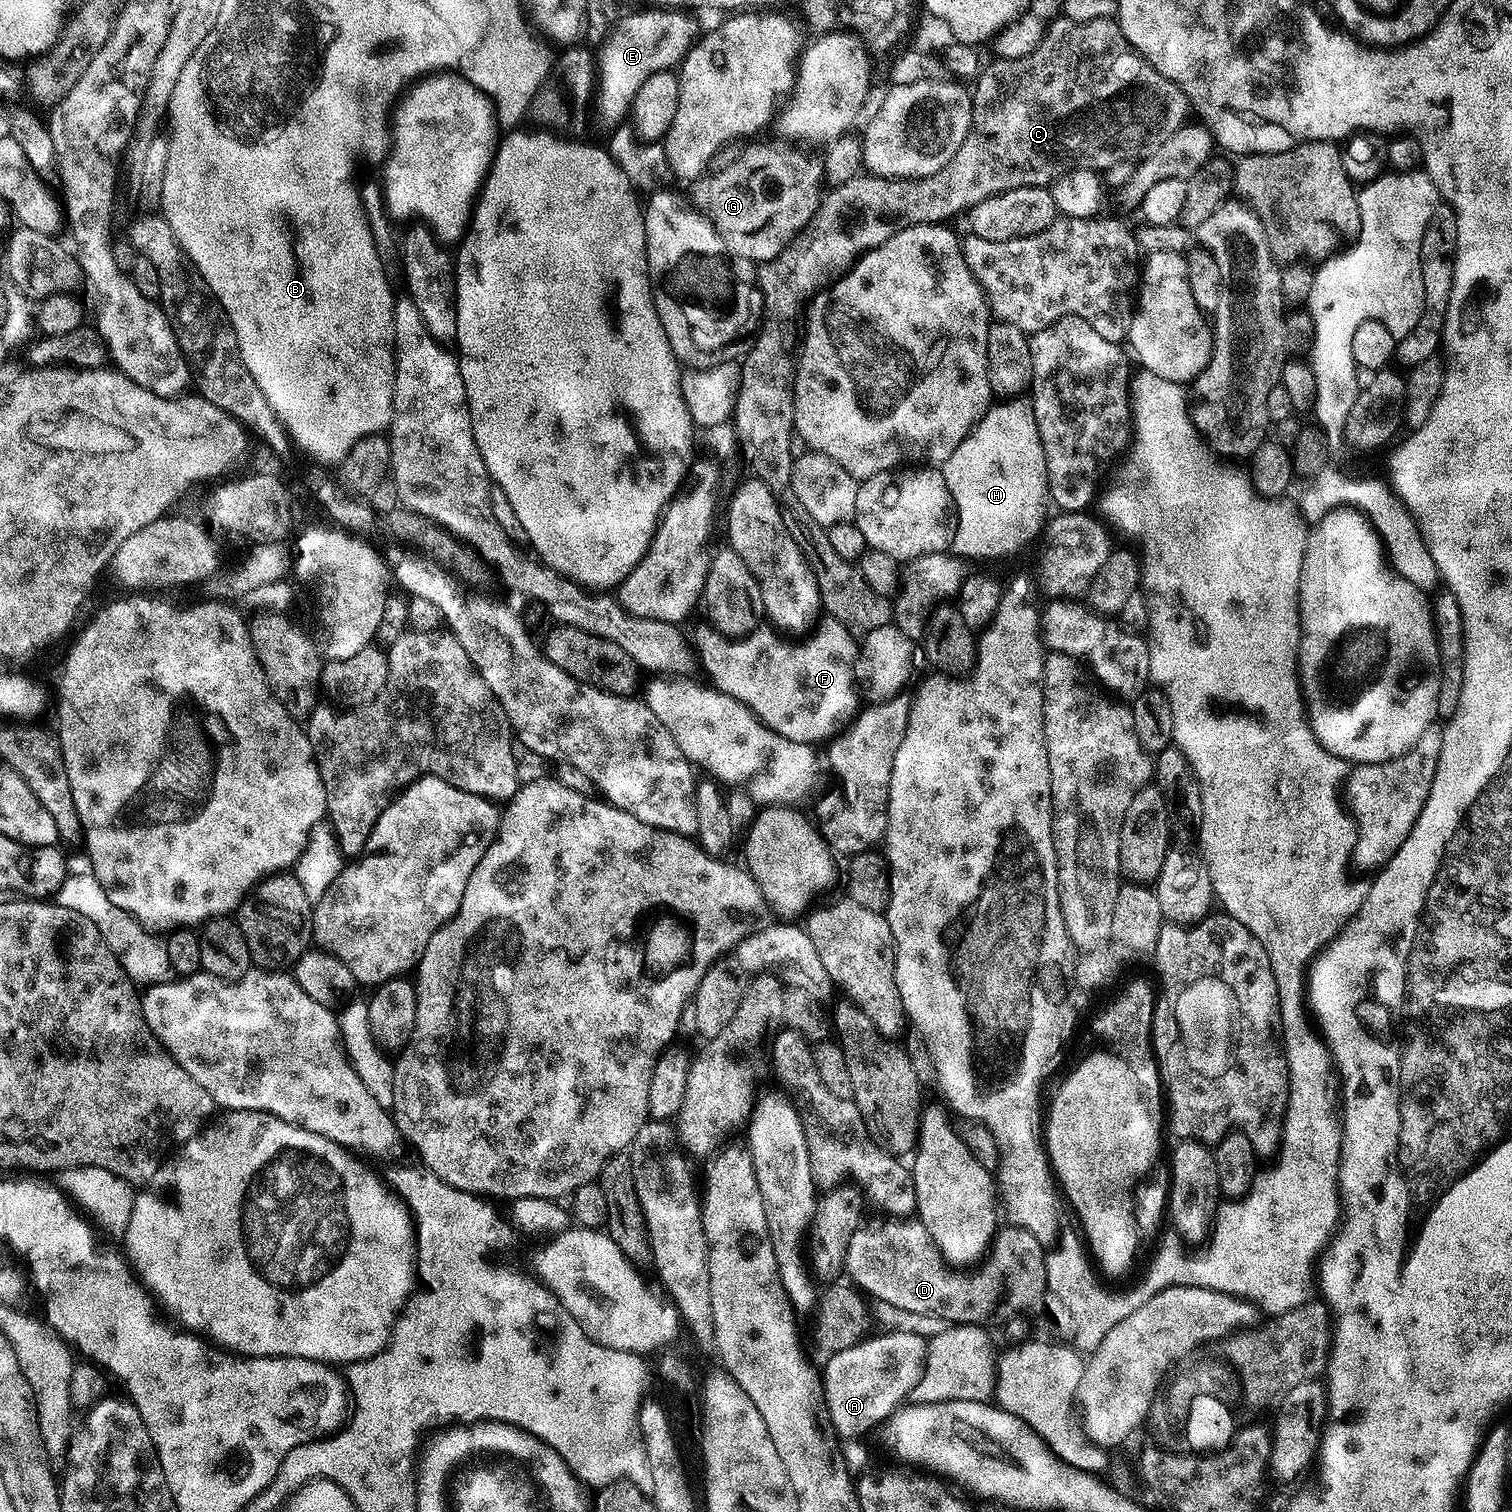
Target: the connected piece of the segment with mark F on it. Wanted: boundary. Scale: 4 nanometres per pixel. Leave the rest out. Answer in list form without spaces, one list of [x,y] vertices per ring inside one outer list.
[[[825,615],[811,629],[812,637],[805,644],[787,640],[784,637],[787,635],[772,626],[755,628],[749,636],[739,638],[723,636],[711,626],[703,627],[696,632],[696,652],[708,675],[707,683],[716,691],[744,704],[766,727],[782,734],[782,738],[790,738],[790,742],[819,745],[819,740],[827,741],[837,731],[836,724],[843,725],[857,711],[852,668],[856,664],[858,640],[834,617]]]

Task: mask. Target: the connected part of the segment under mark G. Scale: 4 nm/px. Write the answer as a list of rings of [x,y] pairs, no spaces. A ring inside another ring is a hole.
[[[756,144],[709,182],[702,208],[733,257],[744,262],[763,262],[774,259],[814,218],[825,191],[826,164],[821,157],[819,160],[792,144]]]

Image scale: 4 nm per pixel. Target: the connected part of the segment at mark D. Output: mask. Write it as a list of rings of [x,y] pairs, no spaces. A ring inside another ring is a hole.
[[[884,1218],[881,1224],[869,1223],[861,1226],[850,1238],[850,1246],[844,1262],[844,1272],[851,1283],[865,1297],[881,1300],[900,1312],[909,1312],[912,1316],[937,1316],[953,1324],[979,1324],[992,1326],[992,1323],[1009,1320],[1020,1313],[1027,1313],[1036,1303],[1046,1296],[1046,1255],[1045,1245],[1030,1234],[1030,1230],[1021,1230],[1015,1226],[1001,1227],[986,1255],[972,1267],[953,1266],[944,1259],[938,1246],[930,1238],[926,1226],[919,1218]]]

